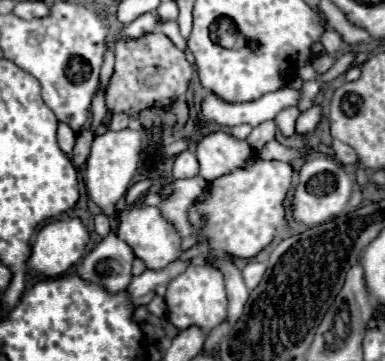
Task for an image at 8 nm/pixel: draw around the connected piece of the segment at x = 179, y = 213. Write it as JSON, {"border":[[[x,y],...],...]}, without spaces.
{"border":[[[196,176],[196,178],[186,178],[186,180],[174,180],[170,186],[162,190],[168,198],[160,202],[160,210],[170,222],[174,222],[182,238],[194,232],[194,224],[190,224],[188,220],[188,208],[192,200],[200,192],[204,192],[206,186],[208,184],[202,180],[202,176]]]}

